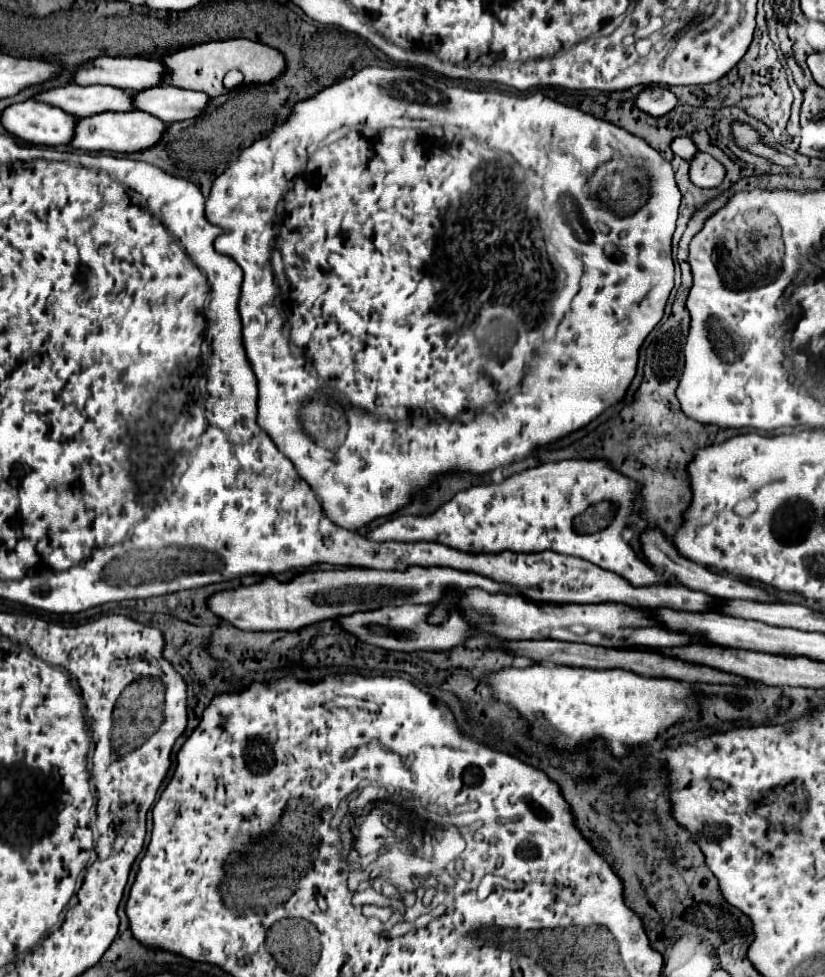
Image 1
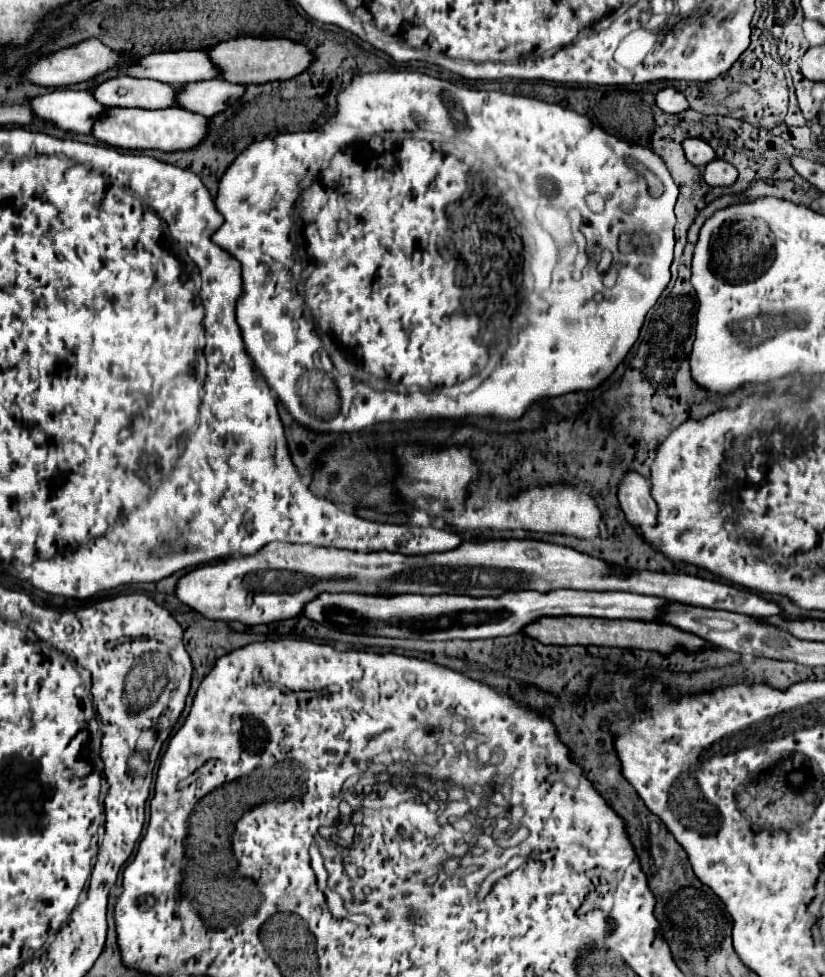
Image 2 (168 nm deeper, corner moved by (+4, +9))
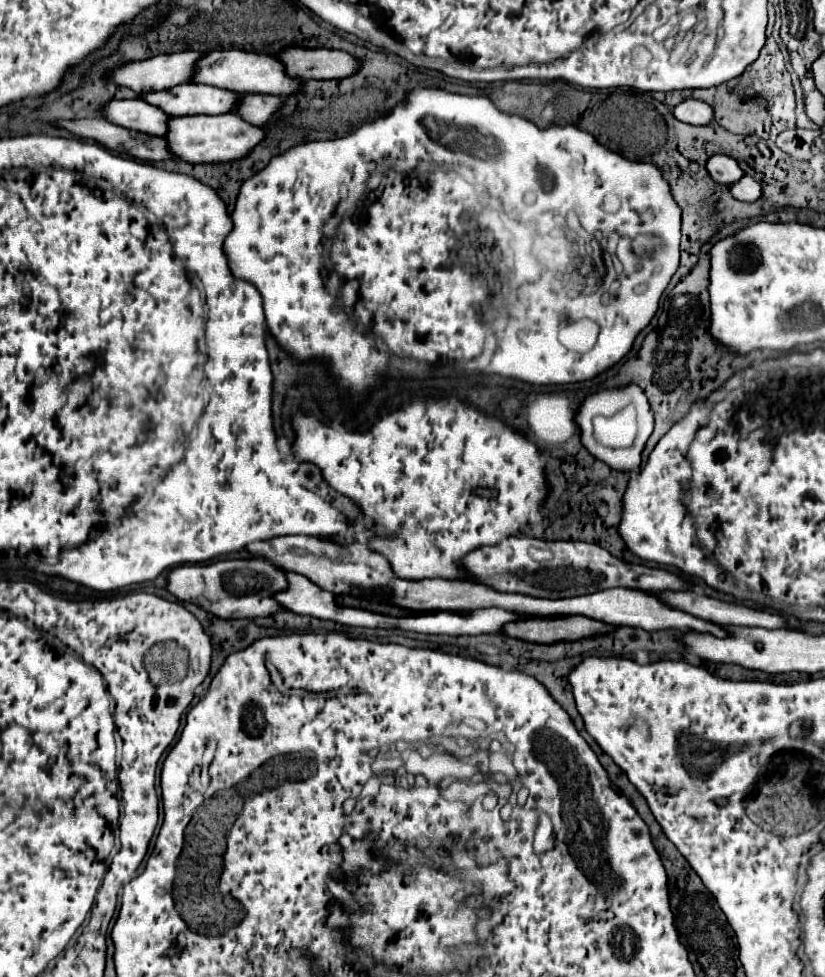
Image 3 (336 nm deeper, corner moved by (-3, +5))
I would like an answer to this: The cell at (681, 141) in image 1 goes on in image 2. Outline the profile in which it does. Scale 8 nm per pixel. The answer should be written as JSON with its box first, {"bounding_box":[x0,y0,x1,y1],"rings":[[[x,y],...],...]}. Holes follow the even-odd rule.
{"bounding_box":[683,139,715,167],"rings":[[[701,139],[683,141],[683,149],[685,149],[685,157],[697,167],[705,167],[715,159],[715,151]]]}

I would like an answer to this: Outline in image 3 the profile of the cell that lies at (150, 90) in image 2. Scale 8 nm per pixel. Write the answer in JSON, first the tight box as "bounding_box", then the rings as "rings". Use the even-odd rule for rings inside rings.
{"bounding_box":[142,85,238,117],"rings":[[[178,85],[174,89],[166,89],[162,93],[144,93],[142,101],[150,101],[150,105],[158,105],[166,109],[172,117],[182,115],[222,115],[230,113],[238,95],[234,91],[210,87],[210,85]]]}

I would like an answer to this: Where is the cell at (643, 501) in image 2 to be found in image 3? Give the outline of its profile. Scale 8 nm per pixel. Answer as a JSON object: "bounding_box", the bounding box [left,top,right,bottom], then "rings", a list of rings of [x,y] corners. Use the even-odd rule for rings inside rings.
{"bounding_box":[576,385,654,477],"rings":[[[630,385],[630,387],[620,387],[620,389],[604,389],[586,397],[586,401],[582,403],[576,415],[576,423],[580,423],[584,447],[596,459],[604,461],[616,471],[628,473],[630,477],[638,473],[640,453],[646,445],[646,439],[650,437],[654,429],[650,405],[640,387]]]}

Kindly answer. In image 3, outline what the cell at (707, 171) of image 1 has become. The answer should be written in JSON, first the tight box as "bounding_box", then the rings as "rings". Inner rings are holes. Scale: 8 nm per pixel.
{"bounding_box":[728,175,762,203],"rings":[[[744,175],[742,181],[736,181],[734,185],[728,187],[730,193],[738,199],[738,201],[748,201],[748,203],[754,203],[762,191],[760,191],[760,183],[756,183],[750,175]]]}

